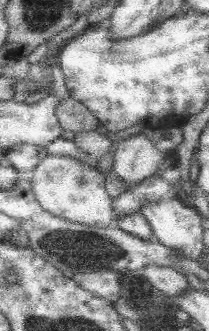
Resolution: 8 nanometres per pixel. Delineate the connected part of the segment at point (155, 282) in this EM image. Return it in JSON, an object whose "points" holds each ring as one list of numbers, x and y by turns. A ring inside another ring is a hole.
{"points":[[148,264,140,269,140,278,151,284,151,289,157,290,165,298,176,298,188,289,187,280,175,269,166,266,155,266]]}

